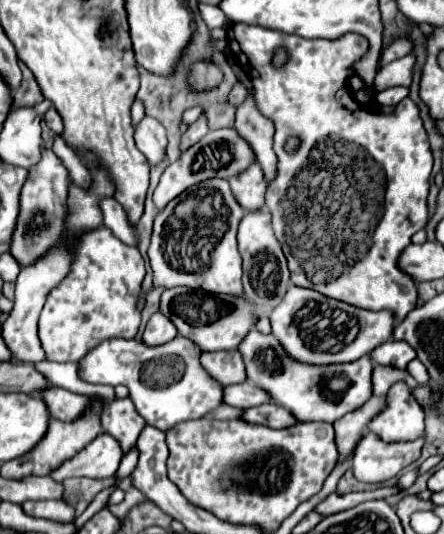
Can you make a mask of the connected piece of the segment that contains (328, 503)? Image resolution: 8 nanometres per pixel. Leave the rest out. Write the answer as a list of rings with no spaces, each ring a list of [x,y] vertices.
[[[392,486],[374,490],[374,492],[352,492],[352,494],[336,494],[336,492],[332,492],[330,496],[326,496],[314,508],[314,512],[320,512],[322,516],[330,516],[334,512],[348,510],[348,508],[352,508],[352,506],[364,502],[364,500],[370,500],[370,498],[386,498],[386,496],[392,496],[392,494],[396,494],[396,490],[392,490]]]

